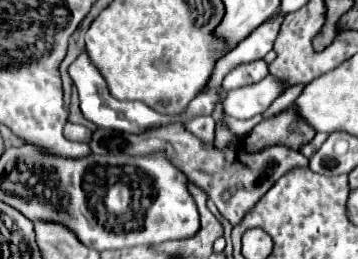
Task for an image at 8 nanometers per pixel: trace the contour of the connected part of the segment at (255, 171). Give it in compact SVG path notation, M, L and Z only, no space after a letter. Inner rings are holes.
M225 118L225 126L235 134L235 142L229 150L219 150L213 146L203 146L199 142L199 138L195 138L189 130L181 128L181 124L169 124L163 128L155 128L155 130L145 130L143 134L123 134L123 132L115 132L115 130L105 130L105 128L97 128L91 136L91 130L87 130L85 126L77 126L67 122L65 124L65 136L69 140L79 140L79 142L89 142L91 152L93 154L147 154L153 150L163 150L169 160L173 160L173 164L177 164L177 168L181 172L187 174L189 182L197 184L201 190L207 192L207 196L215 202L217 210L223 214L223 218L227 218L231 224L237 224L245 212L257 204L257 200L285 174L291 172L293 168L309 168L309 160L319 148L321 144L327 140L327 134L315 134L315 138L305 144L301 148L301 152L285 148L285 146L273 146L273 148L265 148L263 152L257 154L249 154L243 146L243 138L253 130L253 126L257 126L263 118L249 118L249 120L237 120L237 118Z

